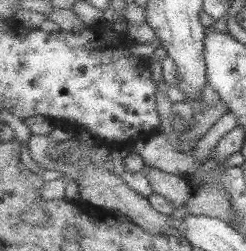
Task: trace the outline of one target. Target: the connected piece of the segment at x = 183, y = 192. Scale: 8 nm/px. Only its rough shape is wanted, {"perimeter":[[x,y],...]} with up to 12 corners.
{"perimeter":[[152,166],[145,171],[155,193],[170,199],[176,213],[193,194],[188,176]]}

